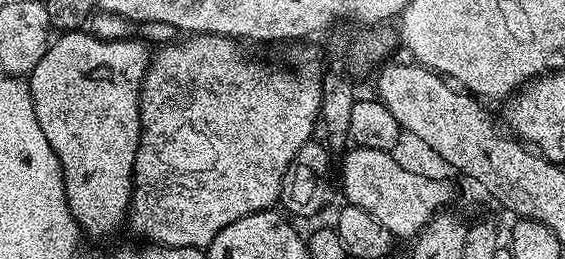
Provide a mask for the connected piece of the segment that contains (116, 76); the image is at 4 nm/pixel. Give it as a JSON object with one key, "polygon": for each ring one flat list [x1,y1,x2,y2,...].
{"polygon":[[86,32,61,34,28,74,28,80,40,131,44,131,60,159,68,207,79,230,83,234,110,233,128,217,134,191,134,160,142,134,140,91,152,53,142,41,101,41]]}

